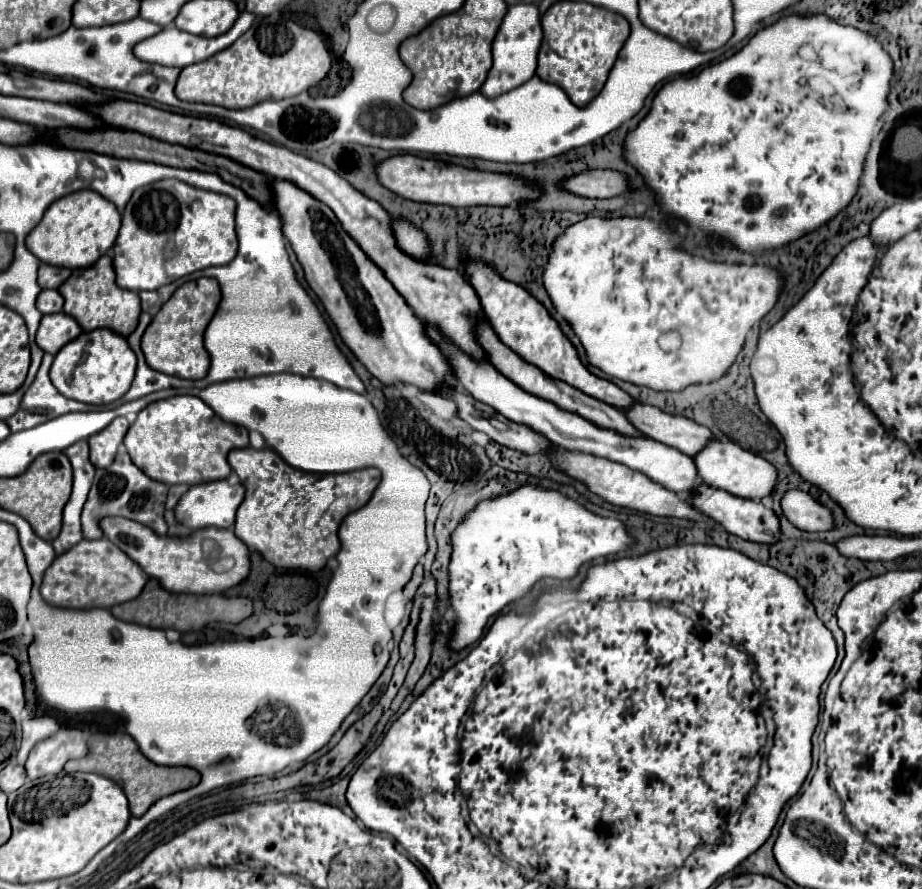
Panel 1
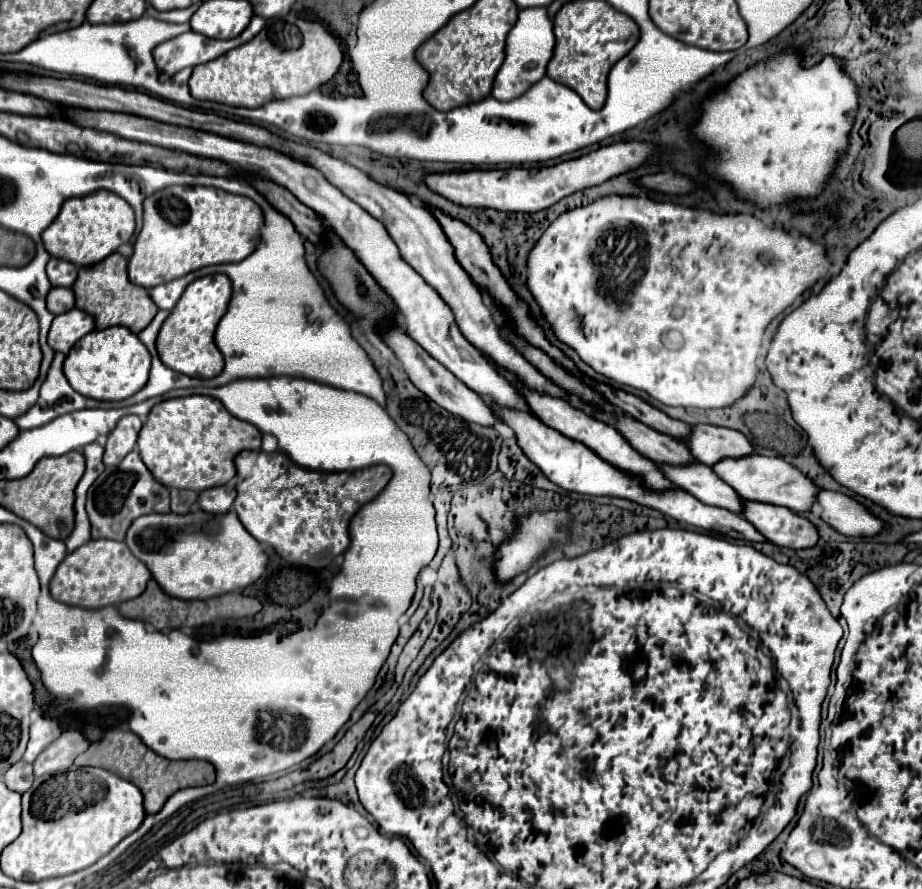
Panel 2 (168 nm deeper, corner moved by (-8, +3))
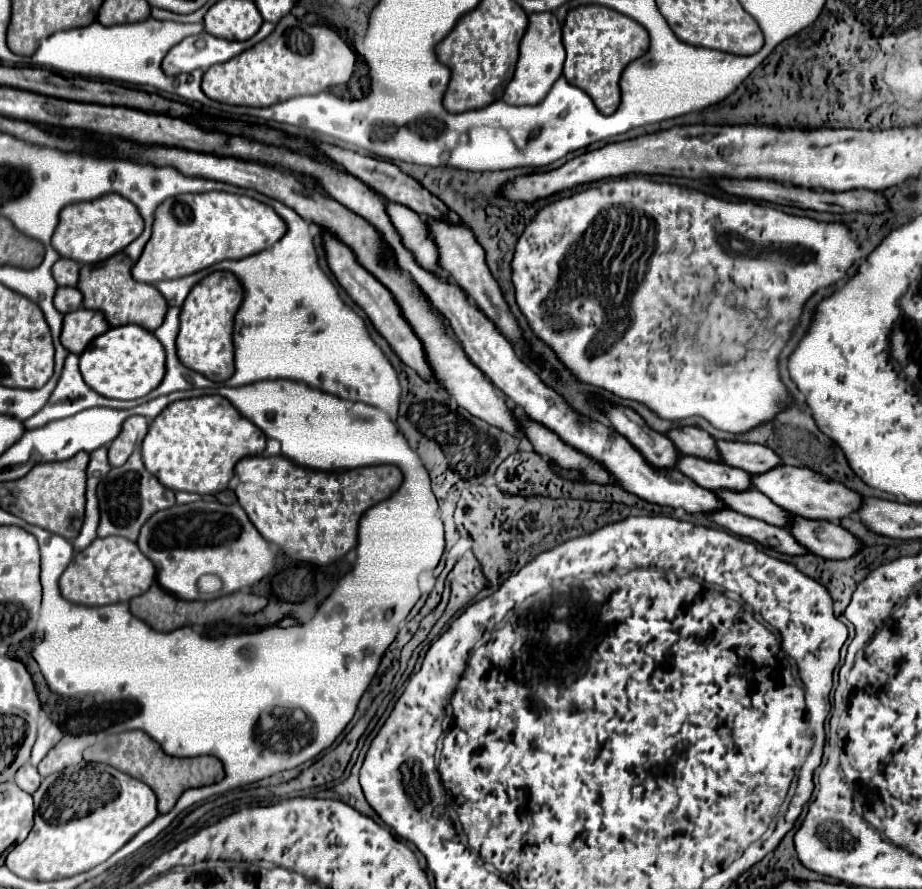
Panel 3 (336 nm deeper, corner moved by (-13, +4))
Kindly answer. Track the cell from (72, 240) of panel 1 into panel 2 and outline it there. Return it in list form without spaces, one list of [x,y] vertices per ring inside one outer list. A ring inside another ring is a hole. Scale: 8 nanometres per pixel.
[[[97,191],[79,199],[63,203],[57,219],[43,231],[45,249],[57,257],[75,265],[93,265],[103,261],[107,255],[117,251],[119,245],[127,243],[135,233],[135,215],[125,199],[111,191]]]

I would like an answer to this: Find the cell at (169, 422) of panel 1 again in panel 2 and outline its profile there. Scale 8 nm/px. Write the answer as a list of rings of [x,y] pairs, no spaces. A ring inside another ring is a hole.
[[[191,395],[155,405],[139,433],[137,445],[145,467],[161,485],[201,493],[225,485],[235,475],[233,457],[243,449],[259,449],[261,431],[229,415],[221,401],[207,395]]]

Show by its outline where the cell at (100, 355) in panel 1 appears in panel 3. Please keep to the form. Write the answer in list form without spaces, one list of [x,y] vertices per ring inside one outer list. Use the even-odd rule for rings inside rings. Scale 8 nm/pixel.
[[[126,324],[108,328],[104,334],[94,338],[80,354],[80,372],[84,382],[98,394],[116,400],[136,400],[154,390],[164,376],[164,348],[158,338],[136,326]]]

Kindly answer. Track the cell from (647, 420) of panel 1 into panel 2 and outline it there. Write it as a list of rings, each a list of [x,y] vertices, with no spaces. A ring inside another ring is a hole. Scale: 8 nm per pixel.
[[[697,425],[693,427],[693,437],[687,443],[693,457],[705,465],[715,465],[727,457],[741,459],[755,453],[753,445],[743,433],[733,429],[715,427],[715,425]]]

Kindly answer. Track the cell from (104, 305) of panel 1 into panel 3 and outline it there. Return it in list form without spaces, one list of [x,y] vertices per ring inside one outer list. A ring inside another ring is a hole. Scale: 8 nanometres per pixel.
[[[118,252],[98,264],[82,266],[78,290],[84,296],[84,308],[102,312],[110,326],[138,324],[138,326],[154,332],[162,324],[164,314],[168,310],[166,300],[152,284],[142,284],[142,282],[132,280],[130,268],[132,268],[132,260],[128,258],[126,252]]]

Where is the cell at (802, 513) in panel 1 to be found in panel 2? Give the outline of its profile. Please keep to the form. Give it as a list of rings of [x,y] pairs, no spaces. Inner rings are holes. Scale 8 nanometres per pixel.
[[[821,491],[817,503],[823,507],[823,521],[849,537],[875,537],[885,529],[885,523],[875,517],[865,505],[843,493]]]

